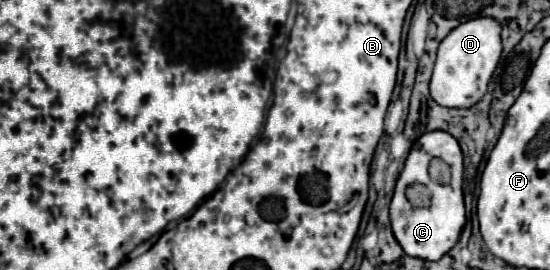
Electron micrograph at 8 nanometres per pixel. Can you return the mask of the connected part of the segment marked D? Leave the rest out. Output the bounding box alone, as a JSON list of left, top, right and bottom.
[430,17,502,107]

